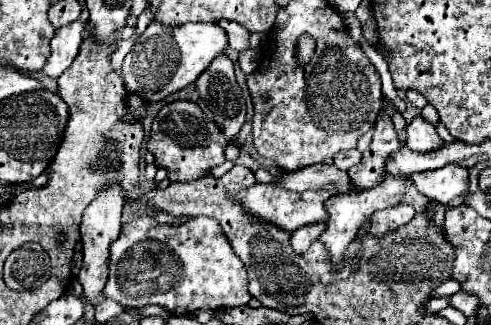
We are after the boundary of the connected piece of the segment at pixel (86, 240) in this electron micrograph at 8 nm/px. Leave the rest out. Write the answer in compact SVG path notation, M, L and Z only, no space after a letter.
M111 181L103 191L99 191L99 197L85 209L83 213L83 225L81 225L81 241L83 241L83 265L77 275L77 281L83 285L85 297L99 305L103 301L101 291L105 287L105 281L109 277L109 245L119 237L121 233L121 211L123 211L123 193L117 181Z

